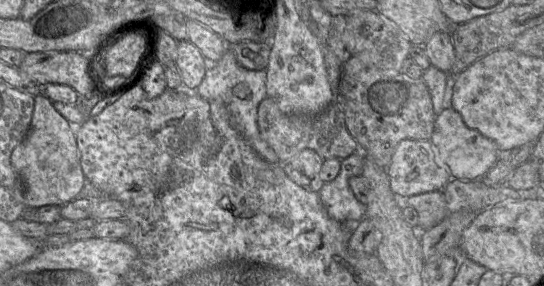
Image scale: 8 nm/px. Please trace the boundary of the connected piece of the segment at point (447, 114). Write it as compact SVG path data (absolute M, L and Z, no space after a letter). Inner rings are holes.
M453 108L444 109L436 116L430 141L449 167L452 176L462 181L481 180L501 154L494 141L467 127L460 113Z

